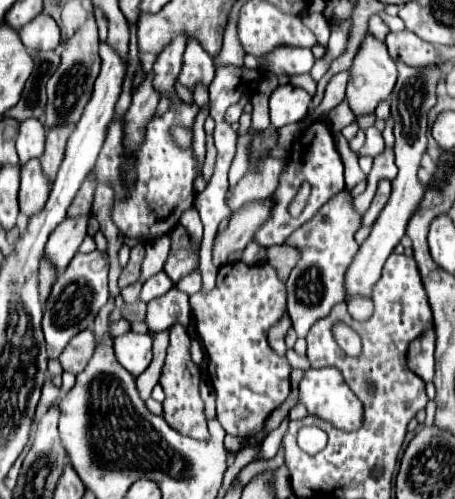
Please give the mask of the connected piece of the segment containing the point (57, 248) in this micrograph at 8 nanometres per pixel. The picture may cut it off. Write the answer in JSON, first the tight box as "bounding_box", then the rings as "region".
{"bounding_box":[45,215,89,273],"region":[[[81,215],[81,219],[65,219],[65,223],[61,223],[61,227],[53,231],[53,235],[49,235],[45,255],[57,267],[57,273],[61,273],[69,265],[81,241],[85,239],[87,219],[89,215]]]}

